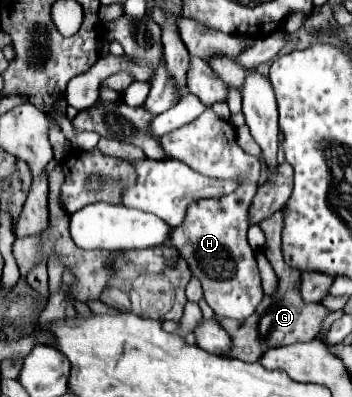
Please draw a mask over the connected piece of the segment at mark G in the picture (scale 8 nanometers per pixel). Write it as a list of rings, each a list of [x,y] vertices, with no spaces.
[[[278,211],[276,215],[262,219],[260,229],[266,235],[266,245],[262,247],[262,253],[268,257],[268,261],[274,267],[274,273],[278,277],[278,287],[272,295],[264,295],[260,307],[256,309],[258,313],[250,315],[244,321],[236,319],[224,319],[218,317],[220,325],[226,325],[228,335],[234,341],[234,347],[230,351],[230,357],[242,359],[242,361],[258,361],[262,353],[270,347],[282,347],[282,345],[292,345],[298,341],[312,341],[322,329],[322,321],[330,315],[330,311],[322,303],[306,303],[300,295],[300,283],[302,283],[302,273],[300,269],[290,267],[284,261],[282,255],[282,229],[284,229],[284,211]]]

